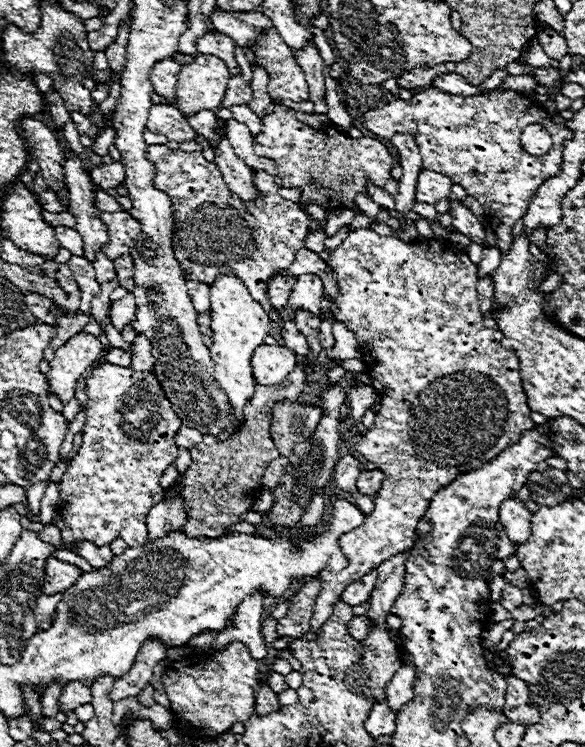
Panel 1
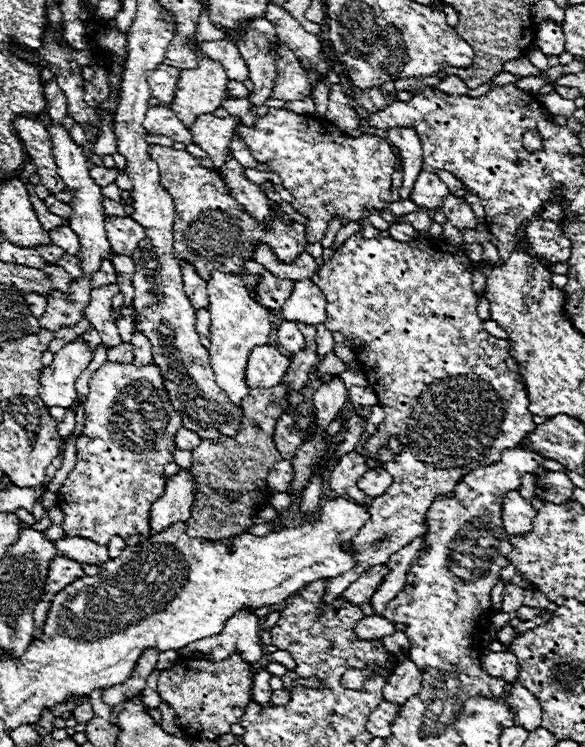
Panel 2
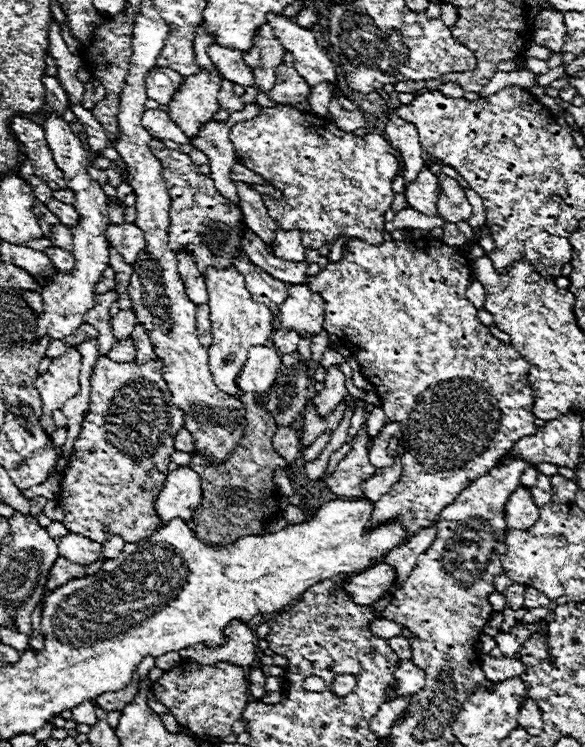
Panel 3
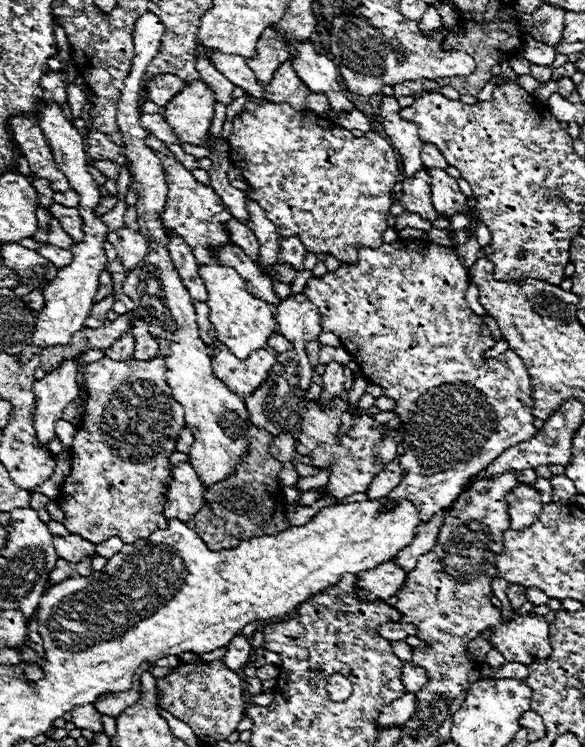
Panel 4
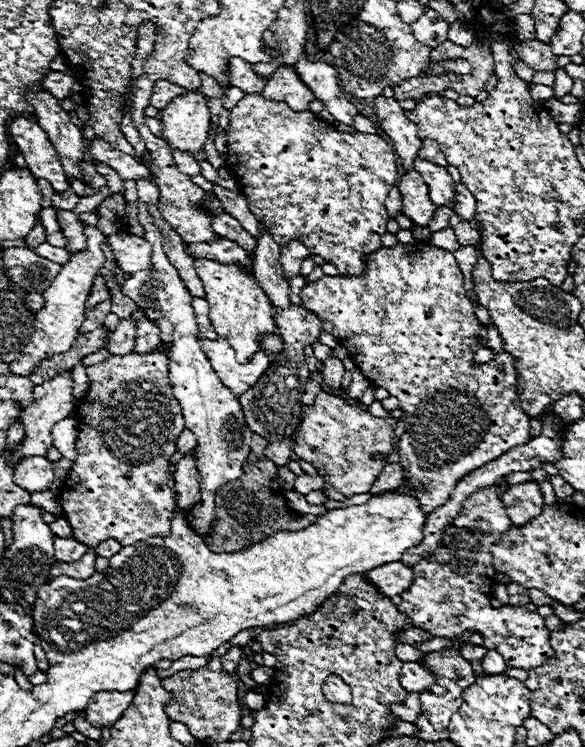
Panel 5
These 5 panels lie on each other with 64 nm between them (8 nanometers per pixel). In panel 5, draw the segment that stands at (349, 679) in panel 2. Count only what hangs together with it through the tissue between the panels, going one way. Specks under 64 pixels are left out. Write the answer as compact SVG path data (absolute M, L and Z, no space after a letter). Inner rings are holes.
M330 676L324 682L322 692L324 692L326 700L330 700L334 704L348 704L348 700L350 700L350 688L338 676Z

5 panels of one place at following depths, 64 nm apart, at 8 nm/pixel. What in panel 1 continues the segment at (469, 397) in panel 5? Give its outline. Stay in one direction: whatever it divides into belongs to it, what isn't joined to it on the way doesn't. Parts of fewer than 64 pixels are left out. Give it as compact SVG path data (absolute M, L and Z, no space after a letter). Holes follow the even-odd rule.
M358 228L330 254L326 264L332 268L340 290L330 306L332 316L358 340L362 362L380 396L380 414L374 426L362 436L362 442L356 442L354 448L366 460L374 462L376 468L384 470L386 480L384 488L374 496L372 514L366 516L360 528L338 540L342 554L350 562L348 568L336 576L328 572L320 572L318 576L322 580L322 592L316 598L312 630L328 620L334 602L340 600L348 584L360 580L360 576L380 566L396 552L414 546L418 536L416 526L440 488L448 486L460 474L494 460L504 448L516 444L524 430L536 426L530 420L518 356L500 346L502 332L484 328L484 316L480 314L476 298L476 264L470 262L464 250L456 248L452 242L402 242L394 236L378 236L368 228Z

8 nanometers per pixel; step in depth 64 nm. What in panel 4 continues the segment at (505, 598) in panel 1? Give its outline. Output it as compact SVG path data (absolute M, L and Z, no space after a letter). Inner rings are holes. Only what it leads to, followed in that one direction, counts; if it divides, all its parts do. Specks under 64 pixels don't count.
M510 584L510 588L508 588L508 600L510 600L512 608L518 610L524 602L528 602L526 600L526 588L520 586L520 584Z

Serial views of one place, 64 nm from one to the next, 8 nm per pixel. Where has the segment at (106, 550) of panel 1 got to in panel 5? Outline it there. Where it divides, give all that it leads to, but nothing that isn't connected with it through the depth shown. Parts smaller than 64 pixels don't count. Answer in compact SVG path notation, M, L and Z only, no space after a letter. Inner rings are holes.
M54 536L52 540L54 540L54 550L56 550L56 560L80 560L80 556L88 552L88 548L74 538Z

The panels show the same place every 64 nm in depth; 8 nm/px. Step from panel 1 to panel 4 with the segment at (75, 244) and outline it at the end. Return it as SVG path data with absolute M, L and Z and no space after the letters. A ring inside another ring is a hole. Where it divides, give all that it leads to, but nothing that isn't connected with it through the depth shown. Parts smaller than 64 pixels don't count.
M54 216L48 222L48 244L58 246L58 248L66 248L66 250L70 250L70 246L72 246L72 238L64 232L64 228L60 226L60 222Z

